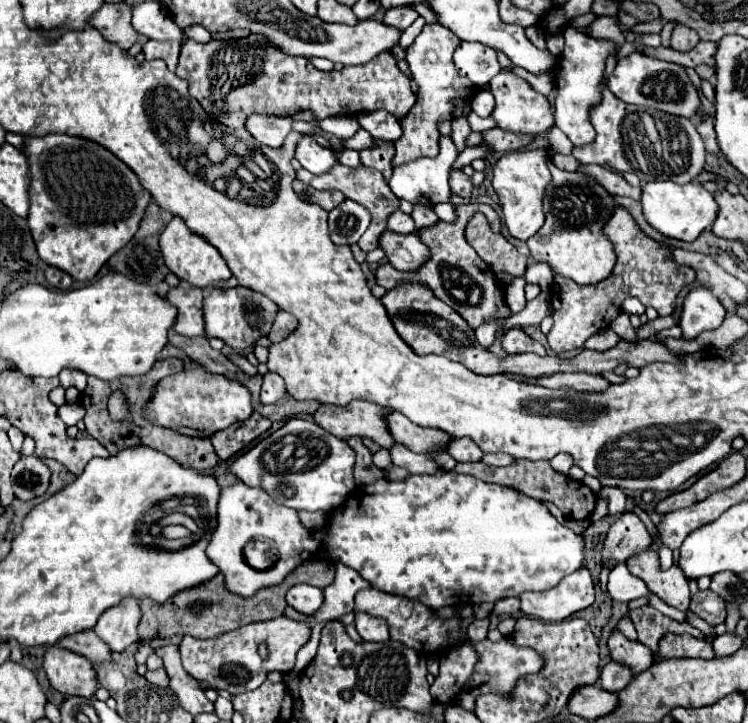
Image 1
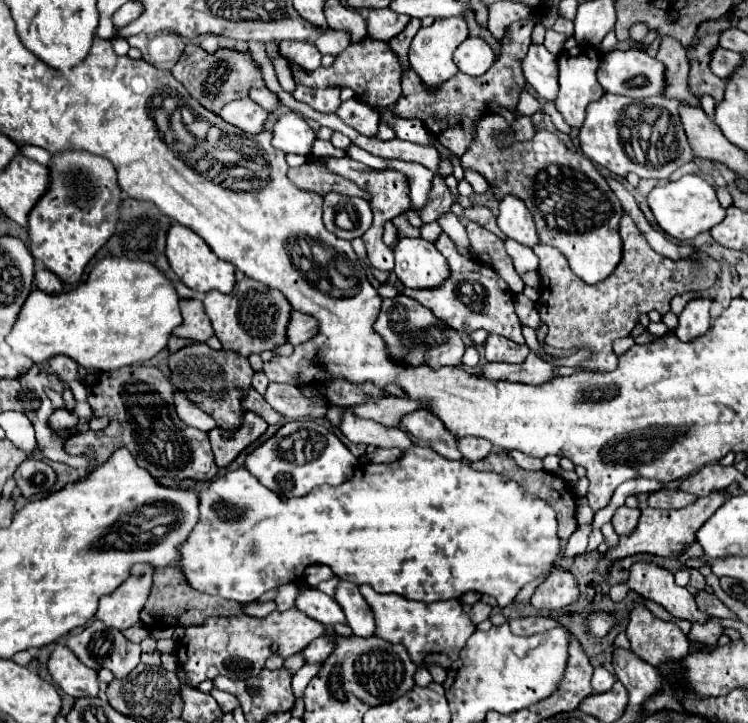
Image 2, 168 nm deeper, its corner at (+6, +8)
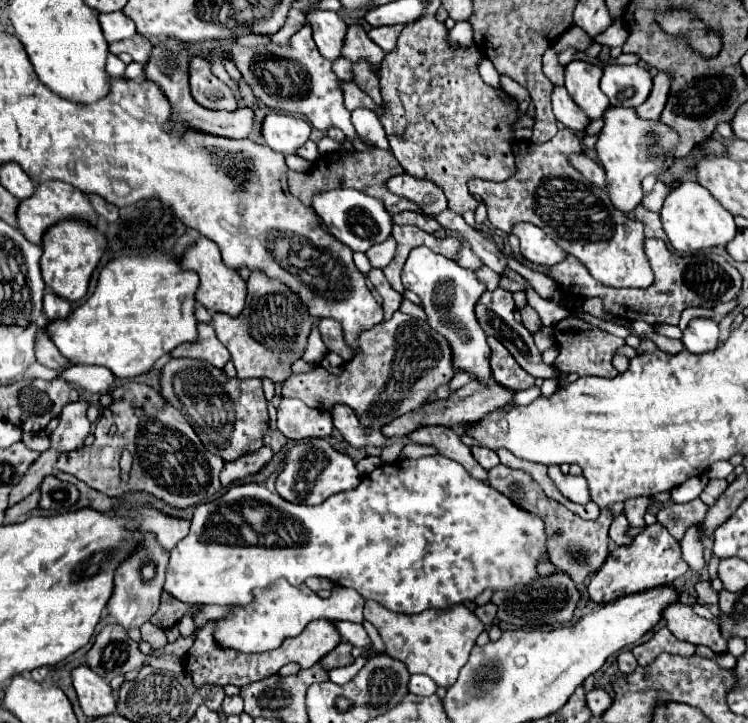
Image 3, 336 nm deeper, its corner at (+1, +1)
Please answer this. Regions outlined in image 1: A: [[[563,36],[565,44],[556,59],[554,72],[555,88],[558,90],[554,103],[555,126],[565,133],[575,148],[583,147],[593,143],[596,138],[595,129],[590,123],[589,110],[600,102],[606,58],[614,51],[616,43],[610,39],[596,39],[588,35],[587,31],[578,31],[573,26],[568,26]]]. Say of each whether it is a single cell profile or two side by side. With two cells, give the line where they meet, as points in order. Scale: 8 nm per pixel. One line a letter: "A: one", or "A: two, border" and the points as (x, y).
A: one

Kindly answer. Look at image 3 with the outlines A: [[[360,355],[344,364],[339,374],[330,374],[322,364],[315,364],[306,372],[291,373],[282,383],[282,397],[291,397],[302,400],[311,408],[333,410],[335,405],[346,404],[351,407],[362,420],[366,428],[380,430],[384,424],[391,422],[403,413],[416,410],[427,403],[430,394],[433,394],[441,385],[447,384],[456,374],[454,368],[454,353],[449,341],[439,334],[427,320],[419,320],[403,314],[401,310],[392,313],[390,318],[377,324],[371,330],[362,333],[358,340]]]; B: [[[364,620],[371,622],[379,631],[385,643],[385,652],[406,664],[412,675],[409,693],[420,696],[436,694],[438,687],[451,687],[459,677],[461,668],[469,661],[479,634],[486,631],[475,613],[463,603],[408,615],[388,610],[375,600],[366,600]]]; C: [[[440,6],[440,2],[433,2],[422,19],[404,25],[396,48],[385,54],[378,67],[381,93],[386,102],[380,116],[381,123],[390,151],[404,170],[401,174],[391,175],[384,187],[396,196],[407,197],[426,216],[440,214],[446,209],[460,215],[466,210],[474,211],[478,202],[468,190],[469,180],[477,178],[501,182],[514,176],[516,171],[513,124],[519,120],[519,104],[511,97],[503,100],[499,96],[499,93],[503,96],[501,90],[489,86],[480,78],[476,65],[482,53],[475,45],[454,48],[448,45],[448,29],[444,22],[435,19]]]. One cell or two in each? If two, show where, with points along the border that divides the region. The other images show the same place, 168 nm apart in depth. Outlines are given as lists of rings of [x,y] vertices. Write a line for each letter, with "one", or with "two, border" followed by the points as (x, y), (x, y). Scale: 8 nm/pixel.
A: one
B: two, border (412, 675), (414, 673), (426, 674), (438, 686)
C: two, border (403, 171), (433, 182), (446, 197), (448, 208)

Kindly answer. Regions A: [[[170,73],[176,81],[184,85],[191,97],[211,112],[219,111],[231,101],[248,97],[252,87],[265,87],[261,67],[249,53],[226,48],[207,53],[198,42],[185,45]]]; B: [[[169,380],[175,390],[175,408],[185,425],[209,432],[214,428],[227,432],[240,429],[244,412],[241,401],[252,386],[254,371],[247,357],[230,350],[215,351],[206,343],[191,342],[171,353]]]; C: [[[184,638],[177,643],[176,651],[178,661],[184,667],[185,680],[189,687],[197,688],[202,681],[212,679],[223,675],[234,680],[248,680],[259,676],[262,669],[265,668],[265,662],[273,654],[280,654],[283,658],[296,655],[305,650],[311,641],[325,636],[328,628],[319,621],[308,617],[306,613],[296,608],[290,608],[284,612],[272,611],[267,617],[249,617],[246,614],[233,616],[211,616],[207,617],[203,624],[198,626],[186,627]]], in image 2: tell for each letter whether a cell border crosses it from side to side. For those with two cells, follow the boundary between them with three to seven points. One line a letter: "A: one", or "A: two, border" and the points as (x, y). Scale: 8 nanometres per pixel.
A: one
B: two, border (175, 391), (179, 390), (189, 400), (207, 412), (216, 422), (216, 427)
C: one

